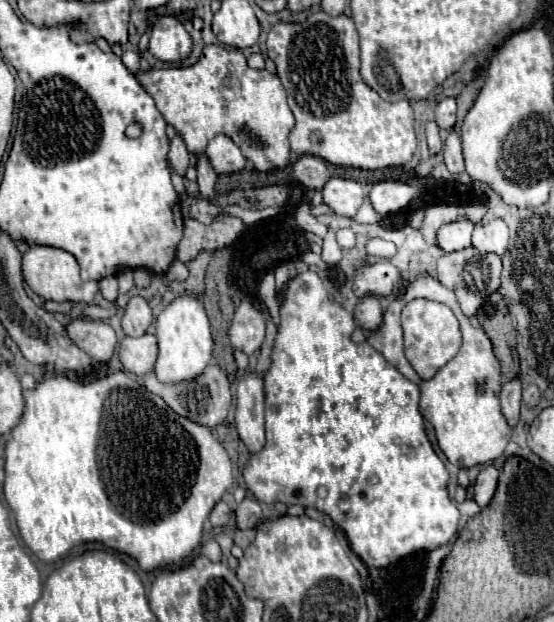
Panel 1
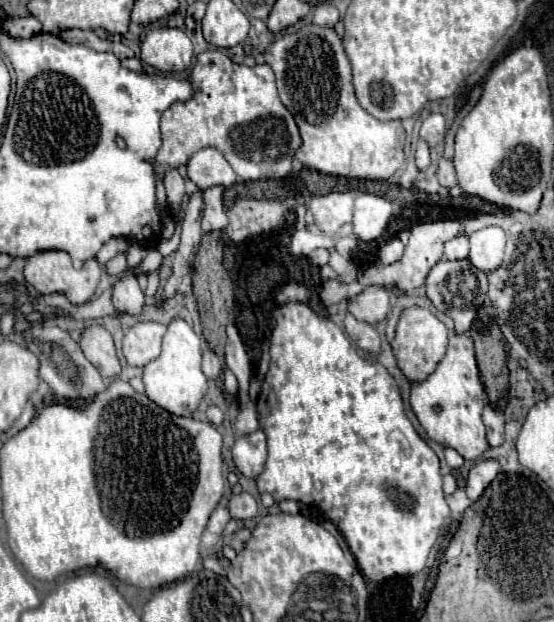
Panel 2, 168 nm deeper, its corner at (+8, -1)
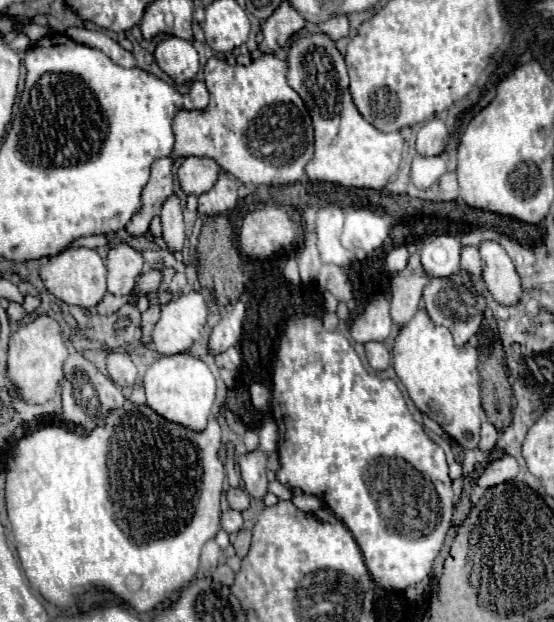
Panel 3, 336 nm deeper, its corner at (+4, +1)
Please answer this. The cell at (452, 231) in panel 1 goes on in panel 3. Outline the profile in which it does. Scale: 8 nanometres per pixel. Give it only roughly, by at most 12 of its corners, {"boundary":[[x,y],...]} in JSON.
{"boundary":[[466,246],[460,264],[470,276],[482,276],[476,248]]}

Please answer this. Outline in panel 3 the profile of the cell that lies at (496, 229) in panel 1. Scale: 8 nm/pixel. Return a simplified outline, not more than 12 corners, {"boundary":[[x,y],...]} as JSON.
{"boundary":[[482,242],[482,278],[492,298],[518,304],[522,284],[506,250]]}

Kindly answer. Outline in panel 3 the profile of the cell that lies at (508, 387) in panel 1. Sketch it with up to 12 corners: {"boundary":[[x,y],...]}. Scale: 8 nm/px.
{"boundary":[[490,422],[482,424],[478,448],[490,452],[496,446],[498,432]]}

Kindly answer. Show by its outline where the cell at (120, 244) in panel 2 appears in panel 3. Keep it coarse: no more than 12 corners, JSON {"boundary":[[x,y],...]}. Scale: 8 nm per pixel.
{"boundary":[[86,236],[74,240],[70,246],[98,248],[110,240],[106,236]]}

